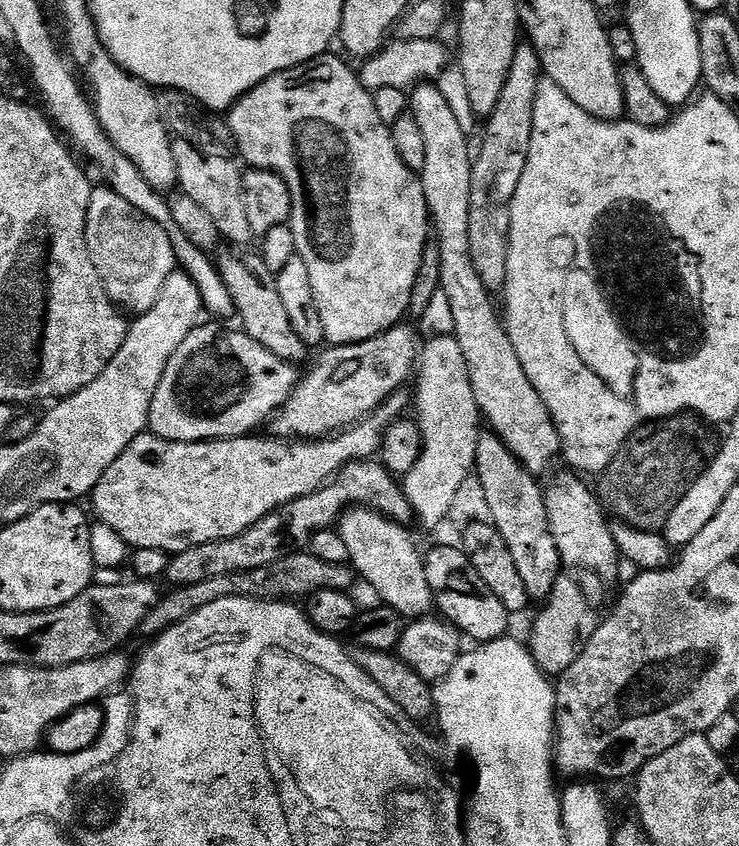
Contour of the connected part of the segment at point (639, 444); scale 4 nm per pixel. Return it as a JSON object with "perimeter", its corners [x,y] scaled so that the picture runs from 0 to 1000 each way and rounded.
{"perimeter":[[[936,489],[900,492],[897,496],[867,500],[836,532],[819,558],[811,559],[809,585],[835,616],[870,629],[893,629],[912,598],[923,593],[928,579],[951,560],[955,534],[947,531],[953,511]]]}

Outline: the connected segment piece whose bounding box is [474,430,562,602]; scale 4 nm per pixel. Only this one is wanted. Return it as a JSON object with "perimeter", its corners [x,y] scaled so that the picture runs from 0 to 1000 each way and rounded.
{"perimeter":[[[664,508],[651,509],[647,518],[641,567],[650,571],[655,596],[663,605],[662,613],[685,639],[690,655],[694,656],[696,665],[700,668],[701,678],[705,680],[706,688],[712,691],[716,708],[723,712],[740,709],[750,695],[750,688],[760,678],[760,668],[755,645],[751,644],[750,631],[746,630],[743,608],[739,605],[736,593],[737,578],[733,572],[731,577],[732,569],[720,558],[712,556],[712,551],[706,551],[706,546],[701,546],[701,541],[696,541],[696,537],[690,537],[685,522],[679,522],[679,518],[674,518],[671,512]]]}

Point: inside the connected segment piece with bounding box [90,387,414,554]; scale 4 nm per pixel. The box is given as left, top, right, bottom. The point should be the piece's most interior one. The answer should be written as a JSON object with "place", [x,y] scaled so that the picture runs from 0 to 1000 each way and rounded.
{"place":[221,585]}

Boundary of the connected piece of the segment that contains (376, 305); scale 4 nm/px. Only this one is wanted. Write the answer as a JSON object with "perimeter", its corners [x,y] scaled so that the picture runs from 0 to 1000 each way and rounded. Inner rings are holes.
{"perimeter":[[[449,65],[426,66],[424,71],[405,76],[402,80],[360,92],[314,124],[306,141],[317,158],[318,178],[325,180],[323,188],[336,199],[353,199],[376,206],[392,225],[392,268],[398,277],[398,291],[401,300],[409,305],[409,310],[414,310],[414,320],[419,324],[419,339],[425,342],[425,362],[430,362],[430,376],[436,376],[440,403],[445,408],[483,407],[537,387],[545,379],[541,377],[553,372],[555,348],[560,343],[560,329],[566,329],[566,314],[571,314],[571,300],[582,278],[582,261],[576,229],[568,219],[567,207],[558,203],[555,196],[549,196],[549,191],[544,191],[539,176],[533,173],[529,150],[520,147],[517,139],[512,139],[512,130],[506,130],[503,110],[493,105],[479,80],[464,76],[457,67]]]}

